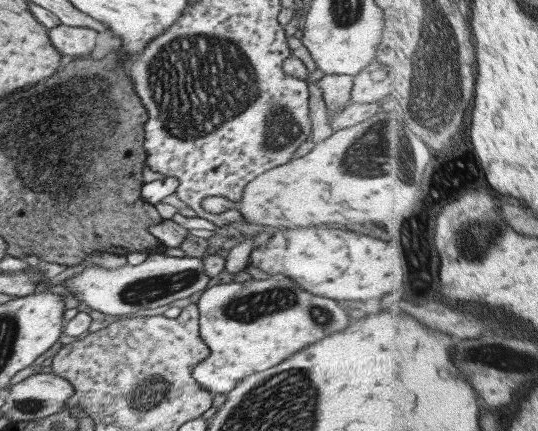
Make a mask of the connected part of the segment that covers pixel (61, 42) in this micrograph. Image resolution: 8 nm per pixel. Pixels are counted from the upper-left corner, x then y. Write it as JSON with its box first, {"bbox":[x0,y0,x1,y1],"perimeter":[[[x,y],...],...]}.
{"bbox":[50,24,98,57],"perimeter":[[[60,24],[50,30],[50,42],[62,56],[82,57],[96,48],[98,31],[93,28],[74,27]]]}

